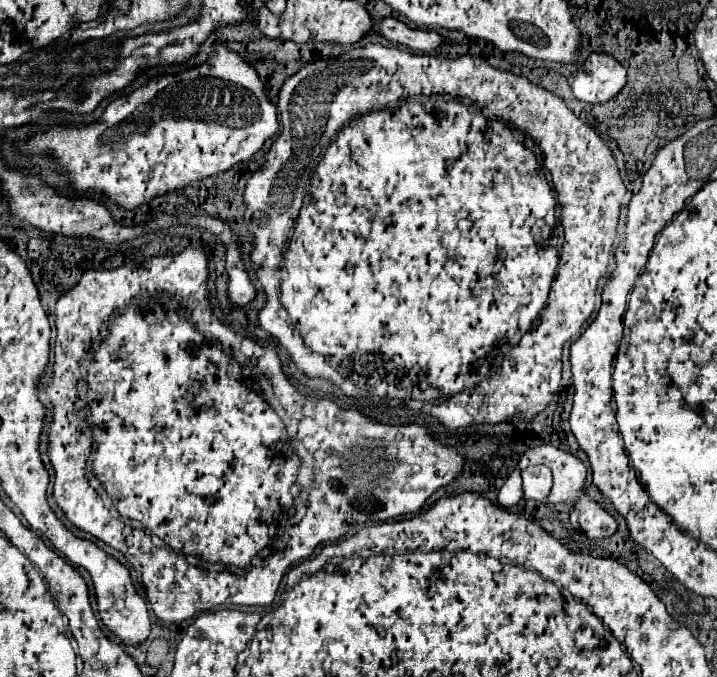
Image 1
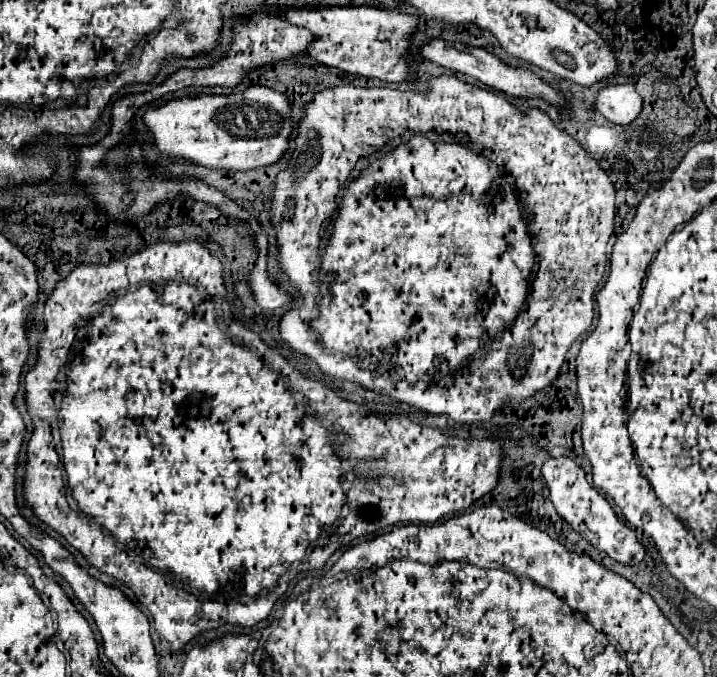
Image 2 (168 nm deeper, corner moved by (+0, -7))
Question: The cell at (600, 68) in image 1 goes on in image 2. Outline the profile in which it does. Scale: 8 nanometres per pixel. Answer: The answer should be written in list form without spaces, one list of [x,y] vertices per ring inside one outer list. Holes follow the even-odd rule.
[[[606,85],[598,91],[594,99],[594,107],[608,121],[626,125],[634,117],[638,117],[642,107],[642,97],[636,93],[634,85]]]

